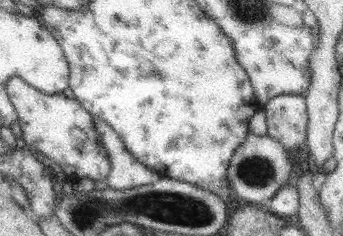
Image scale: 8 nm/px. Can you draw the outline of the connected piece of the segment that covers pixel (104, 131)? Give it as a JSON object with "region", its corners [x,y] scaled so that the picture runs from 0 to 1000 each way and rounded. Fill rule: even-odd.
{"region":[[[280,504],[280,547],[327,674],[329,716],[309,763],[318,797],[362,809],[443,784],[472,758],[472,733],[411,691],[376,636],[362,589],[300,504]]]}

